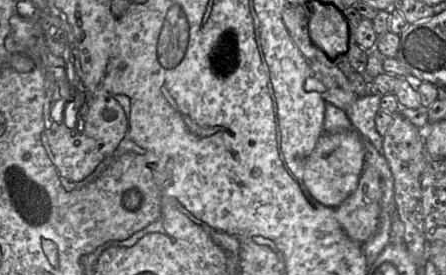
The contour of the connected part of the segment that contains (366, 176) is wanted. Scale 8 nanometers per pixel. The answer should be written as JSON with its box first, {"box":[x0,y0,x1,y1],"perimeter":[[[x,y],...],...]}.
{"box":[335,161,381,245],"perimeter":[[[364,161],[356,190],[335,208],[335,217],[344,232],[360,245],[369,240],[376,230],[381,196],[379,174]]]}

